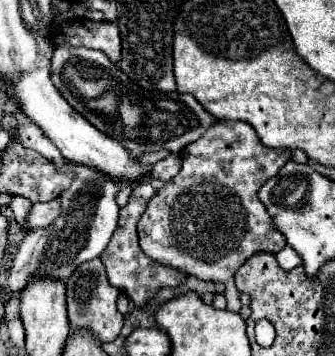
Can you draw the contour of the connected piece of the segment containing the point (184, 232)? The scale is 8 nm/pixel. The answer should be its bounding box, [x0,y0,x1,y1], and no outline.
[137,121,289,313]

